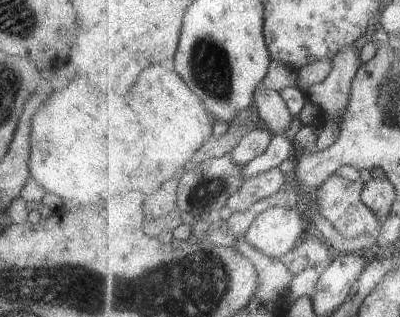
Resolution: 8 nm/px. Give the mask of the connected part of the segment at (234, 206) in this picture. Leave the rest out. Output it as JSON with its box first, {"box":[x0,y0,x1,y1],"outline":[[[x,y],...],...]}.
{"box":[227,166,286,212],"outline":[[[278,166],[270,168],[256,174],[253,178],[248,178],[240,191],[230,197],[227,205],[232,211],[245,212],[264,197],[280,192],[285,183],[286,175],[282,173],[282,169]]]}

